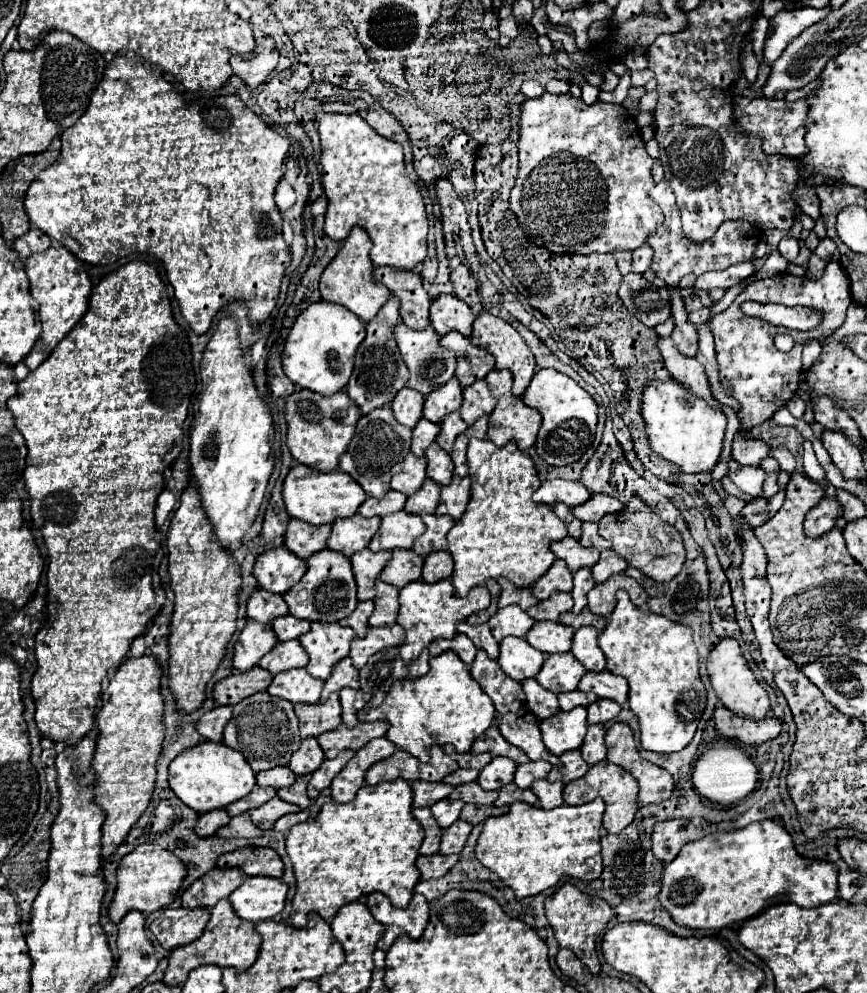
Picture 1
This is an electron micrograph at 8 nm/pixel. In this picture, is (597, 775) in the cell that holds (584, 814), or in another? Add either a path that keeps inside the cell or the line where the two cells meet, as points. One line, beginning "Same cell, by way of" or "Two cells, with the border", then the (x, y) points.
Two cells, with the border (564, 804), (579, 806), (590, 803), (596, 798), (603, 798), (606, 805), (602, 820), (604, 833)

